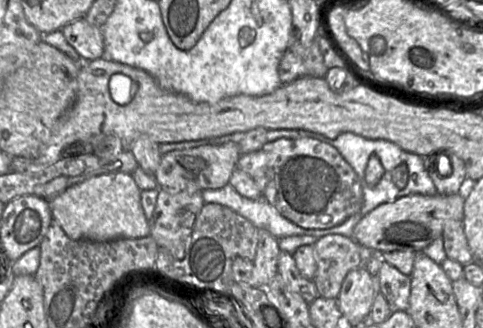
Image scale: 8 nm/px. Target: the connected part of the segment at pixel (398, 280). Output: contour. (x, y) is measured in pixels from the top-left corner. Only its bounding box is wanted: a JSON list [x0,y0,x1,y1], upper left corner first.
[378,260,411,311]

